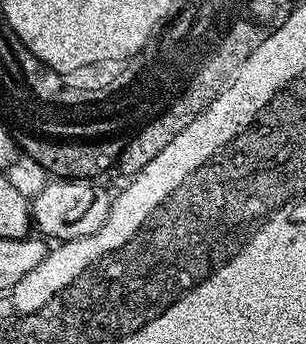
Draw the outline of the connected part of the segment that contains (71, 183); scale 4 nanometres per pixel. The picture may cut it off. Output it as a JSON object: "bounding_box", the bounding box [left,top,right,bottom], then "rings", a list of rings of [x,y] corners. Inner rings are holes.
{"bounding_box":[30,179,113,242],"rings":[[[89,179],[52,180],[32,198],[30,213],[33,225],[46,238],[56,242],[81,239],[93,235],[102,224],[112,207],[113,195],[107,194],[97,181]]]}

